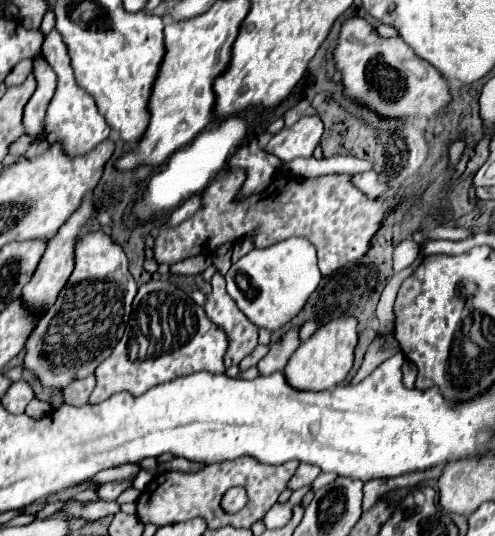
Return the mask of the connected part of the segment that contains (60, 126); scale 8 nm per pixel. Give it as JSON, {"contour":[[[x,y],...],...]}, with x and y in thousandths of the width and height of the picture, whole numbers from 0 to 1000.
{"contour":[[[103,56],[91,67],[83,97],[87,97],[87,108],[99,116],[99,123],[111,131],[111,138],[119,142],[111,179],[107,179],[99,205],[95,205],[95,216],[91,216],[91,257],[99,269],[123,265],[139,291],[172,287],[172,284],[188,280],[200,265],[208,265],[220,254],[224,239],[212,228],[212,220],[200,213],[192,187],[176,172],[168,172],[168,164],[156,160],[135,86],[131,86],[131,78],[115,56]]]}

